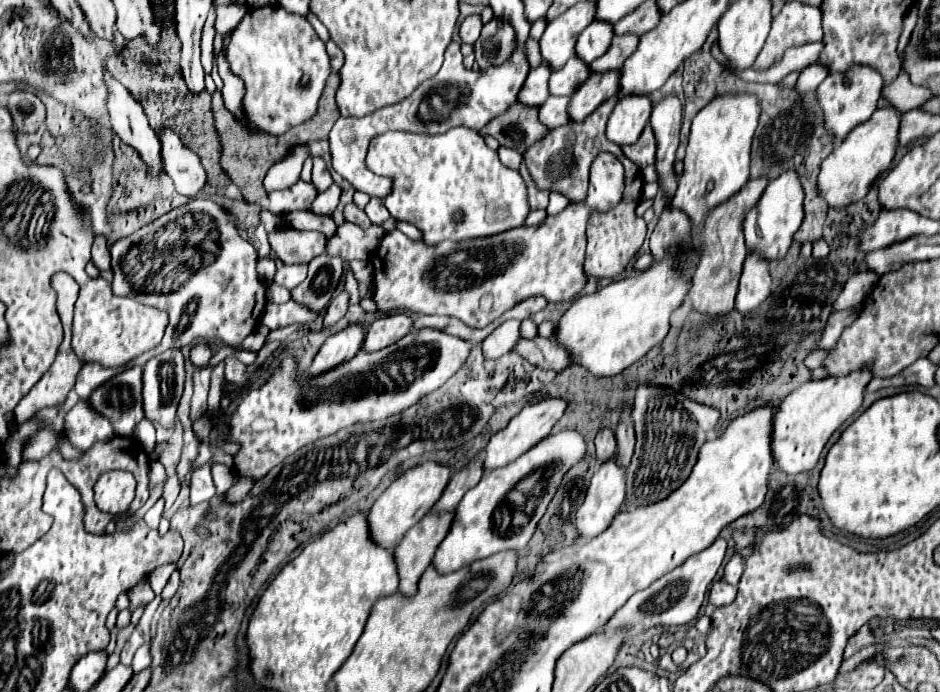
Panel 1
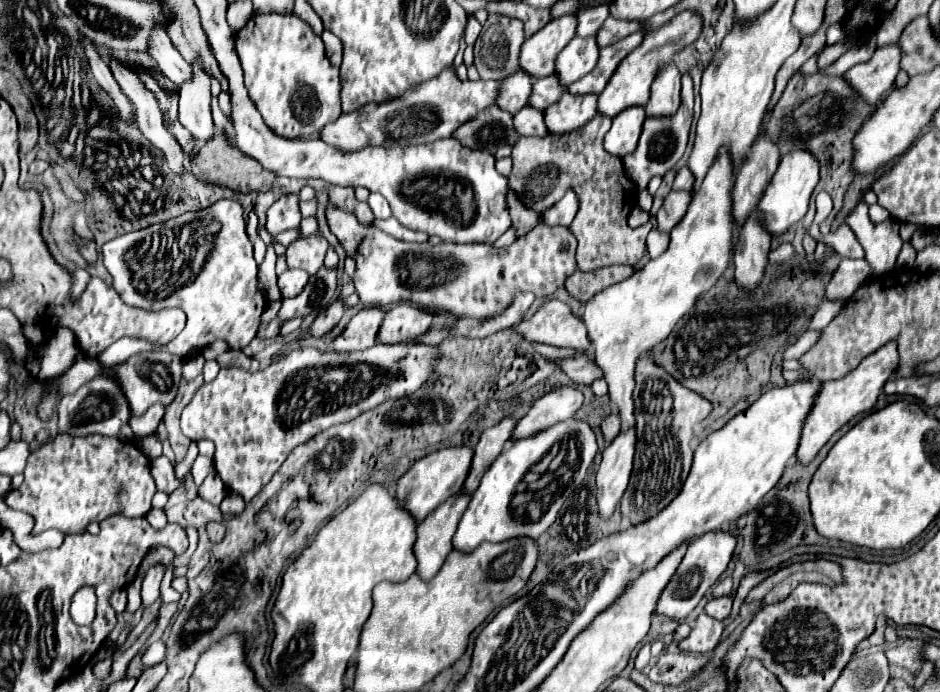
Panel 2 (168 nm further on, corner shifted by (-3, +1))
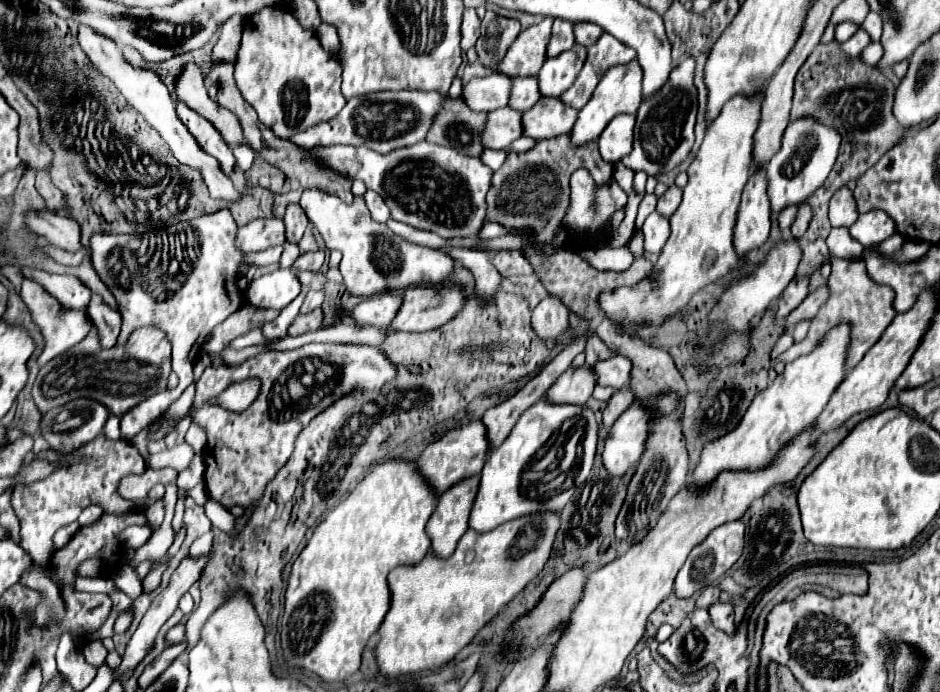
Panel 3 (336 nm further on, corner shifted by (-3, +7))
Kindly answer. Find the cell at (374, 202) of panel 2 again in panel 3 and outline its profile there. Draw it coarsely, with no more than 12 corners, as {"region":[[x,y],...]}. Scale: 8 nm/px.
{"region":[[373,190],[365,192],[365,202],[377,222],[389,220],[389,208]]}

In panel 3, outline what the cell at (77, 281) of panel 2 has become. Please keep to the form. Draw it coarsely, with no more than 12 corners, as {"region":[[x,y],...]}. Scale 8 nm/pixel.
{"region":[[21,268],[69,310],[85,310],[91,290],[67,274]]}

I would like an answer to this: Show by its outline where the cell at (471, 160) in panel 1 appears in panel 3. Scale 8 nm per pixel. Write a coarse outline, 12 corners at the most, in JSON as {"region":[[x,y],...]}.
{"region":[[431,142],[307,154],[445,240],[487,220],[493,172]]}

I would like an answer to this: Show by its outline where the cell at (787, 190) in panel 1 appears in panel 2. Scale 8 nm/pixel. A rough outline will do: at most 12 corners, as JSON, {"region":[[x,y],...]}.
{"region":[[795,150],[781,158],[757,204],[761,224],[783,234],[807,214],[819,162]]}

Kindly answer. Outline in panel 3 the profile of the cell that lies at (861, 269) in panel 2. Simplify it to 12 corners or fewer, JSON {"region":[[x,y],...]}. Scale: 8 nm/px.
{"region":[[819,286],[785,318],[793,328],[813,318],[829,298],[829,286]]}

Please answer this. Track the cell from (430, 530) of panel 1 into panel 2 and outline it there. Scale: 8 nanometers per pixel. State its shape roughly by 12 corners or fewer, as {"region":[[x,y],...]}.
{"region":[[459,492],[419,522],[417,574],[431,580],[471,494]]}

